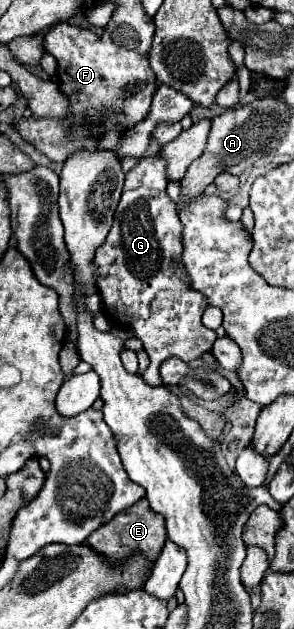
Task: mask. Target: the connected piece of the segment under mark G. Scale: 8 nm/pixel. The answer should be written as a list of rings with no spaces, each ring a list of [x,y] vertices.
[[[160,152],[142,158],[126,174],[112,230],[104,244],[96,248],[92,260],[108,318],[128,324],[150,356],[150,364],[142,375],[150,386],[163,384],[159,367],[166,358],[176,356],[182,362],[192,362],[210,352],[216,340],[216,332],[202,324],[204,296],[188,286],[188,274],[184,274],[184,264],[180,264],[182,222],[178,220],[176,204],[166,194],[166,184]]]

